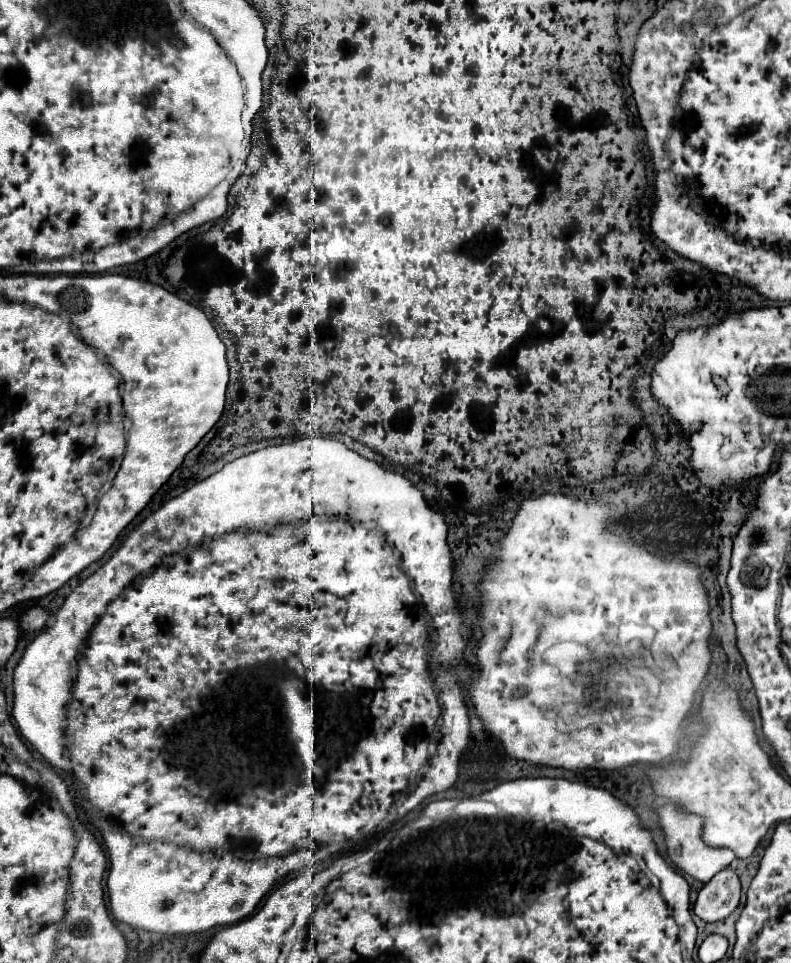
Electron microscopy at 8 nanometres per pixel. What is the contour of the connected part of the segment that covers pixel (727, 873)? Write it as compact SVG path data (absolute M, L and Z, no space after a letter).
M725 868L717 872L717 876L713 876L713 880L709 880L709 884L705 884L699 890L693 912L707 924L719 922L725 920L739 906L739 900L741 900L739 876L735 874L733 868Z

